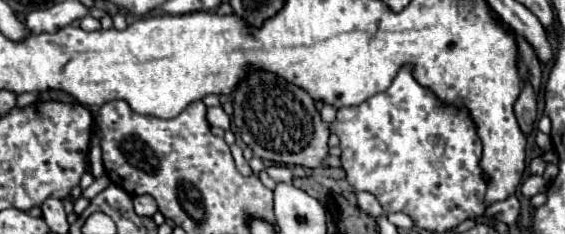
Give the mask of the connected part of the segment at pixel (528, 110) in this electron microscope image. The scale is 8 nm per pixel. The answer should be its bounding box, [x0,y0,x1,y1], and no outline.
[515,82,537,134]

